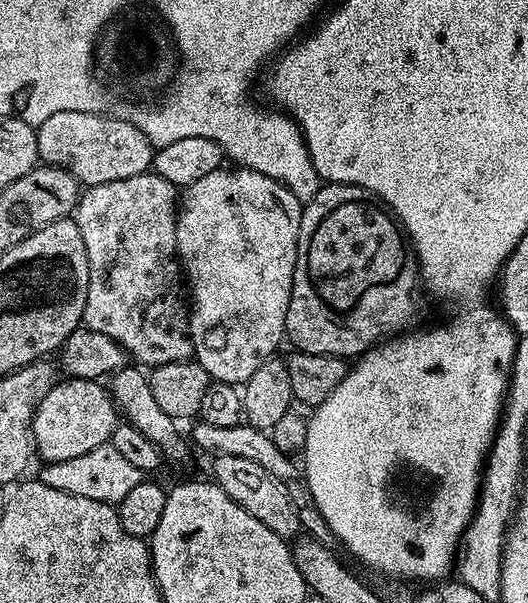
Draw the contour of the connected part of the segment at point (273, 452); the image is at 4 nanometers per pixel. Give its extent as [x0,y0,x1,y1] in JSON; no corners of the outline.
[194,423,331,545]

